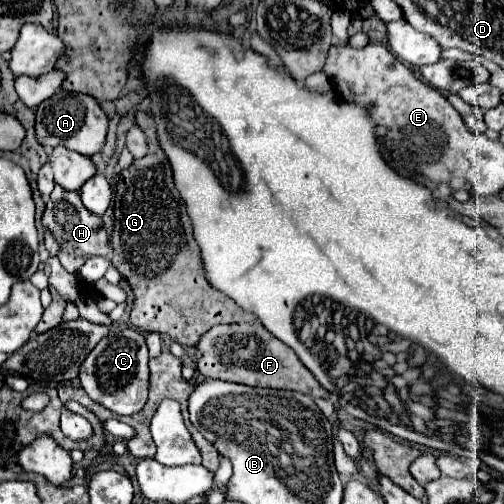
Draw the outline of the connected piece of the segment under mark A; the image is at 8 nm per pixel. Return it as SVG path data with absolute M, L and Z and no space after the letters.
M60 90L52 98L44 100L36 110L36 136L38 142L48 150L62 144L70 150L78 150L86 156L94 156L104 148L106 130L108 130L108 116L98 106L98 102L88 94Z

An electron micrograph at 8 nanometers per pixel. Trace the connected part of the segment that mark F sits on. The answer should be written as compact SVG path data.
M260 322L252 324L226 324L226 326L214 326L206 336L202 336L202 342L198 348L198 372L206 378L226 380L226 382L238 382L248 386L262 386L262 388L288 388L306 392L310 396L328 398L330 392L320 386L320 382L314 378L314 374L300 362L296 352L274 338Z

